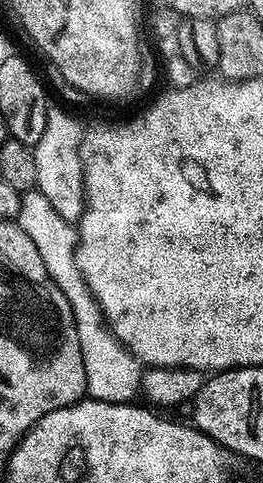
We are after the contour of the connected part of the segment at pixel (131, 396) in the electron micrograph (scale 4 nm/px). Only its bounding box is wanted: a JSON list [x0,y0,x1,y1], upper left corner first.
[17,190,144,404]

